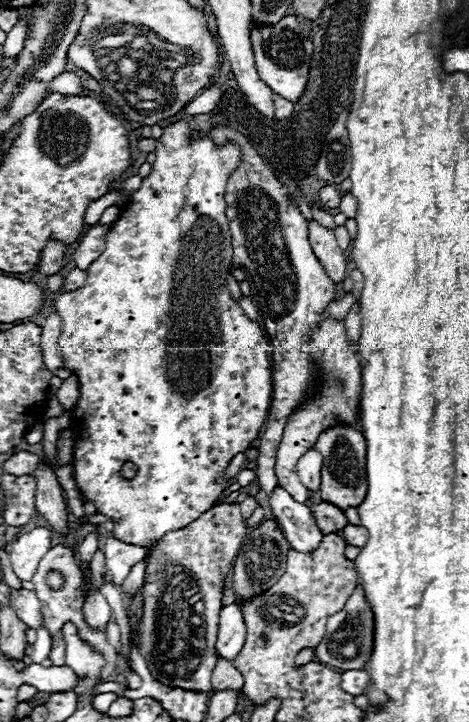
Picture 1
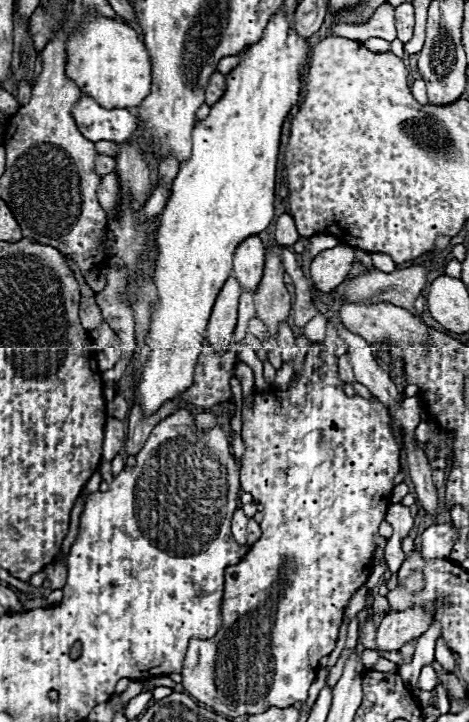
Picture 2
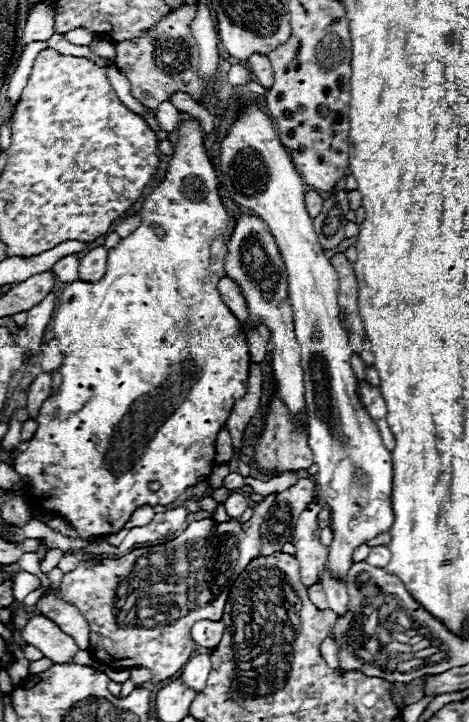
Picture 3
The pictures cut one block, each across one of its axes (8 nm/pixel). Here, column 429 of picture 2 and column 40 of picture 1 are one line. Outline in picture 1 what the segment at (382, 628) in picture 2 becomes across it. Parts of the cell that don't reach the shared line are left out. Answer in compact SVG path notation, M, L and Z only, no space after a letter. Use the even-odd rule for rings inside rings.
M12 590L10 600L14 604L16 616L28 628L36 630L36 628L44 626L44 618L42 618L42 612L40 612L40 600L36 598L36 594L32 590Z

